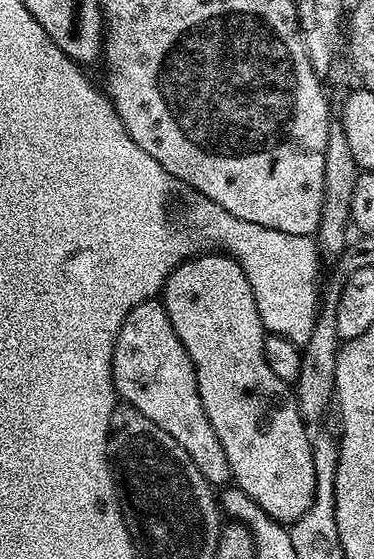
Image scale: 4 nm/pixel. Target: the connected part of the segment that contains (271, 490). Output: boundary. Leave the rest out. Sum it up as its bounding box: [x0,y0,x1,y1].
[162,252,316,524]

